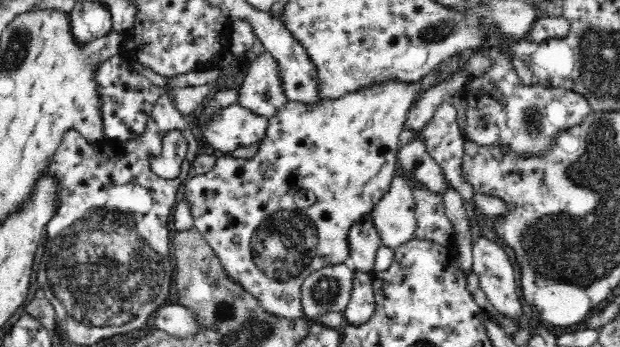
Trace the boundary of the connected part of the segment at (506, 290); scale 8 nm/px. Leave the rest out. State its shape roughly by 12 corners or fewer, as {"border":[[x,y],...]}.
{"border":[[476,238],[472,269],[500,313],[522,314],[514,266],[498,242]]}

